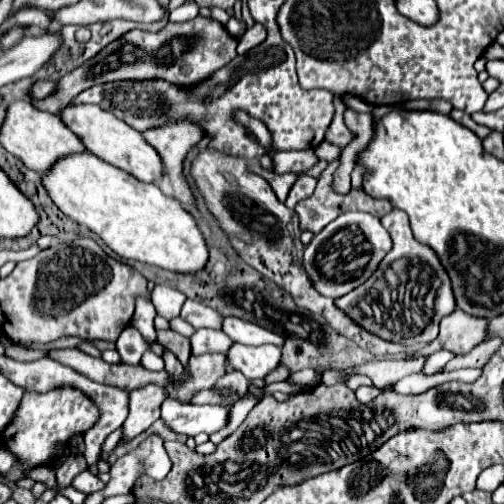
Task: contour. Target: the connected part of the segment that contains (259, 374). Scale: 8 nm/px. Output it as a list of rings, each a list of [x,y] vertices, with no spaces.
[[[233,344],[225,356],[227,356],[227,364],[233,370],[239,370],[249,380],[253,380],[253,378],[265,378],[269,370],[279,366],[281,348],[273,344],[263,344],[263,346]]]

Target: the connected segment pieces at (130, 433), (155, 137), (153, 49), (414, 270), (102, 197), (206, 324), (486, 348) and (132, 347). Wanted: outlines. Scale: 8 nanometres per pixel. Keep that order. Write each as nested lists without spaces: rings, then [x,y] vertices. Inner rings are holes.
[[[149,384],[147,388],[139,388],[131,392],[129,400],[129,414],[123,422],[123,442],[133,440],[141,432],[145,432],[157,418],[159,418],[159,406],[165,400],[165,392],[159,386]]]
[[[183,120],[183,122],[167,124],[163,128],[147,130],[147,132],[143,132],[143,138],[159,152],[159,156],[167,168],[167,174],[169,174],[177,200],[185,208],[189,208],[193,214],[197,214],[195,196],[183,174],[183,160],[185,160],[187,152],[203,138],[199,128],[195,128],[195,124],[191,124],[189,120]]]
[[[197,16],[189,22],[175,24],[167,22],[159,32],[149,30],[131,30],[125,32],[119,40],[113,40],[103,48],[93,60],[87,60],[79,68],[67,72],[55,86],[53,94],[43,100],[33,100],[39,110],[47,110],[51,114],[59,114],[79,92],[113,80],[147,80],[147,78],[165,78],[173,84],[191,86],[203,78],[207,78],[213,70],[231,62],[237,52],[237,38],[227,32],[227,28],[215,18]]]
[[[393,208],[387,216],[381,218],[381,224],[387,228],[387,232],[393,238],[393,250],[383,258],[379,268],[373,272],[373,276],[355,288],[355,292],[349,292],[347,296],[339,298],[337,304],[349,312],[349,316],[359,322],[369,332],[375,332],[383,340],[397,342],[397,344],[427,344],[437,338],[439,334],[439,320],[455,310],[455,298],[451,292],[451,282],[435,256],[435,252],[417,242],[409,218],[403,210]],[[395,264],[403,264],[403,280],[393,280],[391,276],[397,276],[397,268],[391,268]]]
[[[91,152],[59,160],[43,176],[43,186],[63,214],[95,232],[121,258],[139,260],[177,274],[195,274],[209,260],[195,218],[175,198],[165,196],[155,184],[135,180]]]
[[[185,300],[179,316],[185,322],[189,322],[193,328],[221,328],[221,320],[223,320],[223,316],[219,316],[215,310],[195,300]]]
[[[495,338],[495,340],[489,340],[485,344],[479,344],[477,348],[473,348],[469,354],[463,354],[463,356],[455,356],[449,364],[447,364],[447,370],[455,370],[455,368],[479,368],[485,364],[485,360],[499,348],[501,340]]]
[[[131,326],[131,328],[127,328],[127,330],[121,332],[121,336],[119,336],[117,342],[115,342],[115,348],[117,348],[117,352],[119,352],[119,356],[121,356],[121,360],[123,360],[125,364],[137,366],[139,360],[141,360],[141,356],[143,356],[143,352],[149,350],[149,344],[147,344],[147,342],[143,340],[143,336]]]

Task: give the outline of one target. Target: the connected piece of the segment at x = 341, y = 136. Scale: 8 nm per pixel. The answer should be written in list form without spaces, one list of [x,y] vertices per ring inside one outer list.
[[[335,96],[335,118],[333,118],[333,122],[327,130],[327,136],[325,136],[325,140],[329,144],[335,144],[341,150],[351,142],[351,136],[355,136],[343,122],[343,110],[345,110],[345,104],[341,104],[341,100]]]

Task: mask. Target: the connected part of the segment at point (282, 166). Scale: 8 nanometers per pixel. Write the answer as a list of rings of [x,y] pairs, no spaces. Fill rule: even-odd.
[[[295,150],[295,152],[271,152],[271,158],[275,162],[275,172],[285,174],[285,172],[303,172],[311,168],[317,162],[315,150]]]

